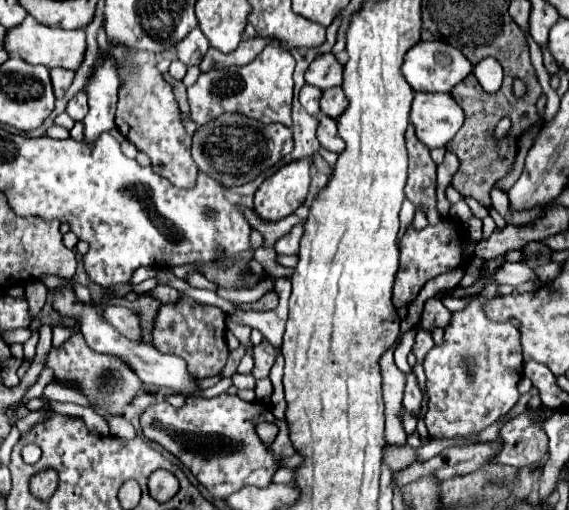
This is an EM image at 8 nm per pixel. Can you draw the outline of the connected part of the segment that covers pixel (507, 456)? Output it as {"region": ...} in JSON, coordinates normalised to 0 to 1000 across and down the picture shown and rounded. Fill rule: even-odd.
{"region":[[[956,804],[953,812],[921,808],[903,824],[889,827],[879,843],[879,859],[886,867],[886,882],[872,894],[875,910],[893,910],[903,918],[931,914],[946,906],[963,886],[963,867],[956,843],[949,843],[935,824],[956,820],[970,804]]]}

